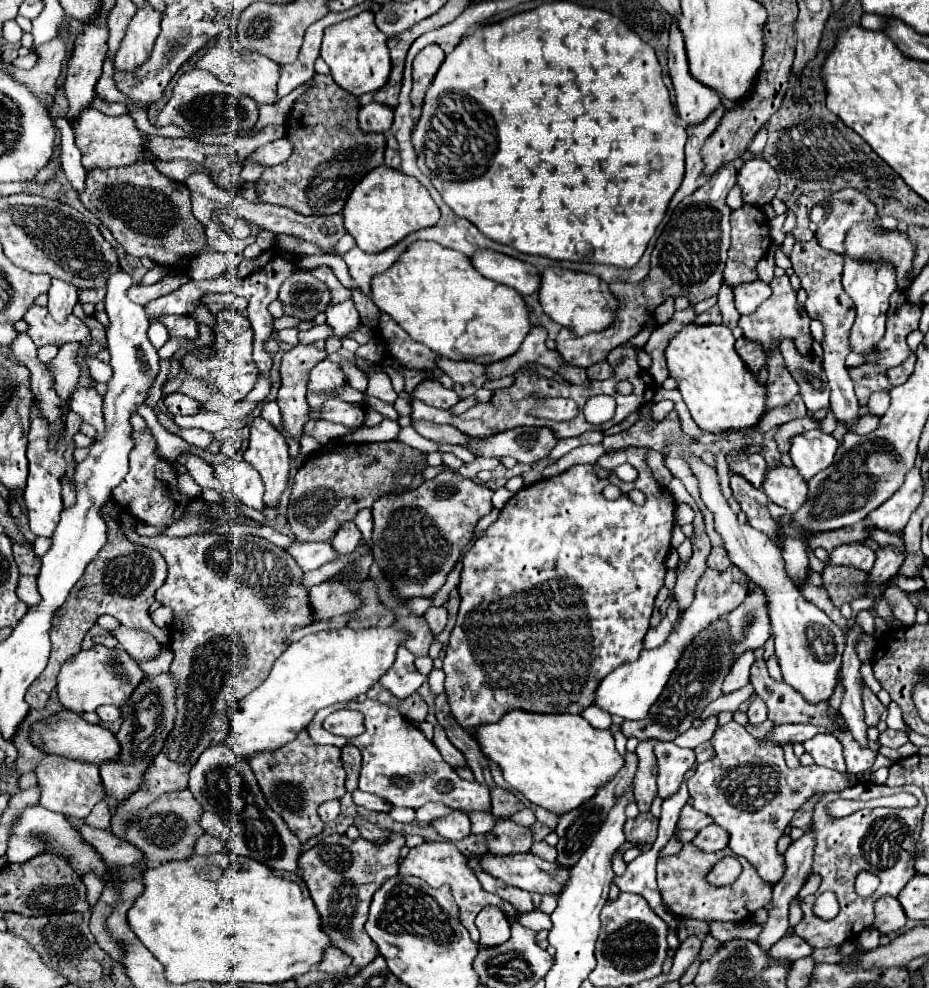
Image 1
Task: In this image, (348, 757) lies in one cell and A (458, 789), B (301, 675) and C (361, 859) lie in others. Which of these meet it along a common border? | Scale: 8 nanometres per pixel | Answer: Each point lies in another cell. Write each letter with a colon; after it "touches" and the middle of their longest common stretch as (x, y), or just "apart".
A: touches (360, 760)
B: apart
C: apart

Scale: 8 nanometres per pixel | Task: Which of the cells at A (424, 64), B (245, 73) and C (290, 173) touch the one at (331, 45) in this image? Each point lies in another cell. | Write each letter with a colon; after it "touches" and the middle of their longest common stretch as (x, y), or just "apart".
A: apart
B: apart
C: touches (340, 87)

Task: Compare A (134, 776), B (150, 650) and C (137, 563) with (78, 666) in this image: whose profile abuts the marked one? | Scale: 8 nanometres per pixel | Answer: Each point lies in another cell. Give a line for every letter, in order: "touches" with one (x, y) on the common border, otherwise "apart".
A: touches (133, 691)
B: touches (127, 653)
C: touches (61, 667)

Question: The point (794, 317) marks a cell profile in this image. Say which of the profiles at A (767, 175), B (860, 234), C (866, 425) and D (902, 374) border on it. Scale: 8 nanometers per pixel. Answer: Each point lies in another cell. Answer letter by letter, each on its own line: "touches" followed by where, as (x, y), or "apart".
A: apart
B: apart
C: apart
D: apart

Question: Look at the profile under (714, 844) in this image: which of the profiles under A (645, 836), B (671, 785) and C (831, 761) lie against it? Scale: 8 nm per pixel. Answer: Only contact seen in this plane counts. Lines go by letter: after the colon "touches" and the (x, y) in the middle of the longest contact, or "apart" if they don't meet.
A: apart
B: apart
C: apart

